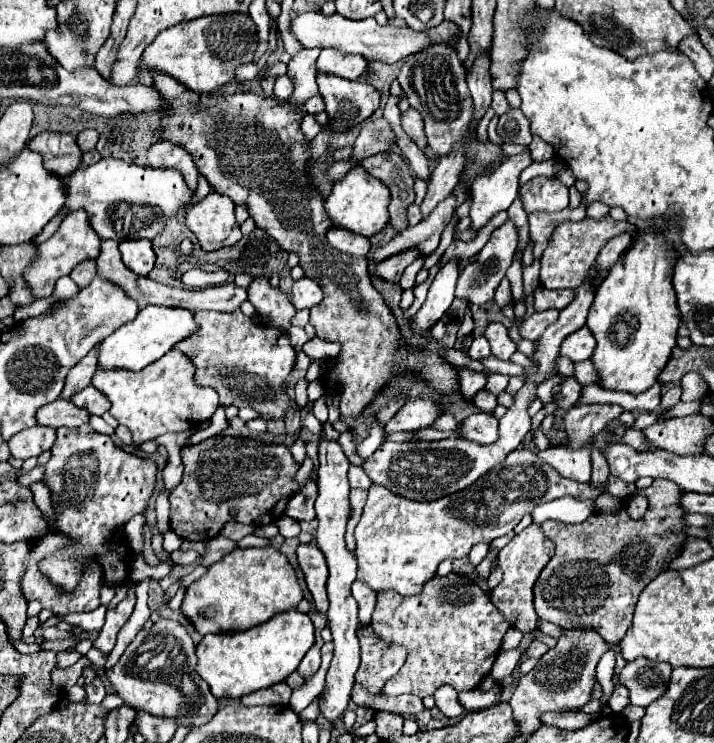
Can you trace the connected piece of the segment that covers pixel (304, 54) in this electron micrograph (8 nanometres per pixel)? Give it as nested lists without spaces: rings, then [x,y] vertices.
[[[304,47],[300,53],[296,53],[288,63],[288,77],[294,83],[294,95],[288,99],[294,107],[302,107],[306,99],[312,95],[318,95],[316,85],[316,59],[322,49],[308,49]]]

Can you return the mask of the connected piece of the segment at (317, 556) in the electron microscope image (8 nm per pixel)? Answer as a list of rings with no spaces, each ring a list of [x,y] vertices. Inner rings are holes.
[[[310,541],[306,545],[298,545],[298,563],[304,571],[308,589],[314,597],[314,605],[320,613],[328,611],[328,595],[326,595],[326,579],[328,579],[328,567],[324,553],[316,547],[316,541]]]

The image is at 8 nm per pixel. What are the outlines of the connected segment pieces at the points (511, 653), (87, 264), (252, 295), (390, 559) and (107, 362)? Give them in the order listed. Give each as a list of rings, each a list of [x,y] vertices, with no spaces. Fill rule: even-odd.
[[[516,647],[516,649],[508,649],[508,651],[500,651],[498,653],[498,659],[494,661],[494,669],[492,669],[492,681],[494,683],[500,683],[500,679],[504,679],[506,675],[510,675],[514,669],[516,669],[516,665],[520,663],[520,659],[522,659],[522,649],[520,647]]]
[[[84,261],[78,267],[74,267],[74,271],[72,271],[72,279],[78,287],[86,287],[94,279],[94,275],[96,275],[96,263],[94,261]]]
[[[266,275],[252,277],[252,283],[248,287],[248,301],[256,307],[260,315],[270,317],[272,327],[288,331],[290,319],[296,313],[296,309],[282,289],[274,289],[270,285]]]
[[[528,449],[512,451],[504,463],[492,467],[492,471],[472,483],[472,487],[432,503],[400,499],[386,487],[372,485],[362,519],[354,531],[358,579],[368,583],[374,591],[394,589],[400,595],[416,595],[422,585],[436,575],[444,559],[466,557],[472,545],[482,541],[490,543],[506,535],[526,513],[532,513],[536,505],[564,495],[584,501],[596,499],[602,493],[624,499],[632,493],[632,483],[610,477],[604,489],[594,489],[588,483],[564,479],[554,467],[548,467],[548,463]]]
[[[158,305],[144,307],[134,321],[116,329],[110,337],[106,337],[100,343],[100,347],[98,347],[98,369],[102,369],[102,371],[108,371],[108,369],[140,371],[146,365],[160,359],[180,339],[192,335],[196,329],[198,329],[198,323],[194,321],[192,311],[172,309],[172,307],[158,307]]]

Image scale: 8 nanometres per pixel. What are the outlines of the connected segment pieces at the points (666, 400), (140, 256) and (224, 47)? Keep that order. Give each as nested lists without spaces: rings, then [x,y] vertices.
[[[674,385],[672,389],[668,389],[664,395],[662,395],[662,407],[664,409],[670,409],[670,407],[674,407],[678,401],[680,401],[680,395],[682,395],[682,387],[680,385]]]
[[[122,241],[120,253],[122,253],[124,265],[136,275],[148,275],[156,261],[150,241]]]
[[[248,13],[208,15],[178,23],[170,29],[164,29],[152,41],[152,45],[146,47],[138,65],[138,79],[142,85],[152,87],[152,73],[162,71],[172,75],[192,91],[212,93],[234,79],[234,71],[238,65],[254,61],[254,53],[258,47],[256,35],[256,25]]]

